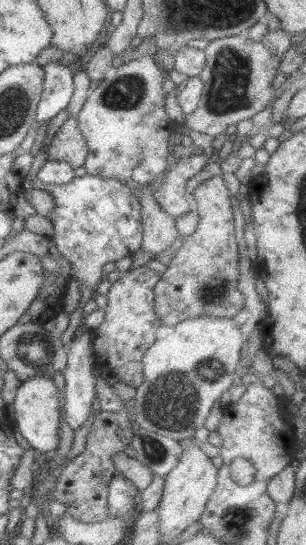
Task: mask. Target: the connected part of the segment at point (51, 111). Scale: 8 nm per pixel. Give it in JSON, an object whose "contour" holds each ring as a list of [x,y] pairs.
{"contour":[[[47,62],[43,69],[45,72],[43,92],[37,103],[36,114],[39,127],[66,109],[74,91],[73,74],[66,65]]]}

